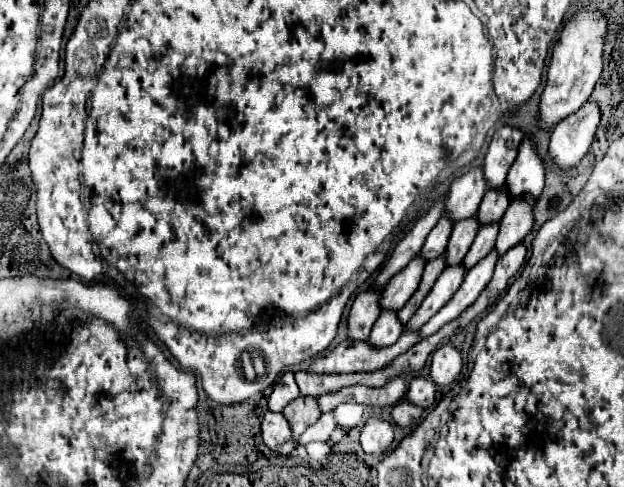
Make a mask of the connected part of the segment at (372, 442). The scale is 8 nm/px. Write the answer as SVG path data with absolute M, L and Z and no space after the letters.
M370 417L364 423L362 435L360 435L360 445L366 453L380 457L390 449L392 441L394 441L394 425L388 423L386 419Z

